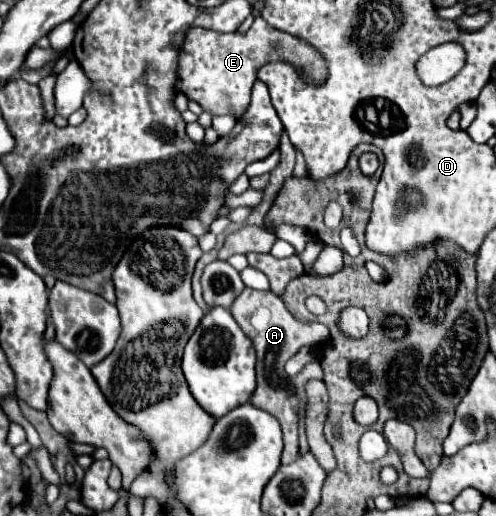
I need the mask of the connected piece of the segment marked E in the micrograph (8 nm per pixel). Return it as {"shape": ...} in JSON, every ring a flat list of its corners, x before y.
{"shape":[[260,16,254,20,246,34,218,34,206,28,190,28,178,54,178,80,174,90,184,94,188,100,198,102,202,110,210,112,212,116,232,114,242,118,250,104,250,90,256,80,256,72,274,58,286,58,288,62,294,62,294,67,302,72,308,84,323,84,328,71,322,58,318,58,318,54,314,54,306,42,298,42,298,38,290,34,272,30,274,28]]}

